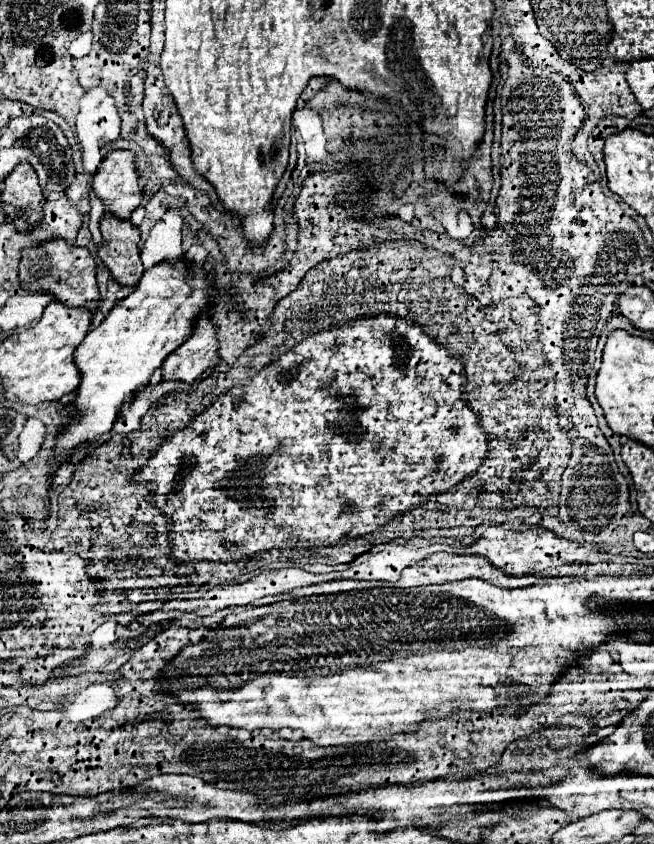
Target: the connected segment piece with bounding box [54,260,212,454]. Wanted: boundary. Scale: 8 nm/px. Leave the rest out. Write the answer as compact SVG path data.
M182 260L162 262L144 272L130 296L120 300L76 348L74 364L80 370L80 386L68 406L72 420L56 436L54 452L66 454L88 438L112 430L126 398L146 388L164 358L190 336L196 314L210 302L208 294L212 294L212 286L206 282L204 268L190 274Z

